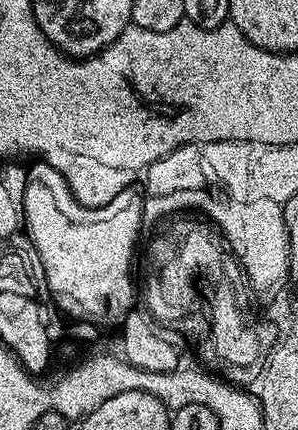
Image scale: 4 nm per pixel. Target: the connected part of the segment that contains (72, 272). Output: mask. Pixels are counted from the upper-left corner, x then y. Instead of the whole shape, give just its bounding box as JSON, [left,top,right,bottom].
[27,160,146,319]

